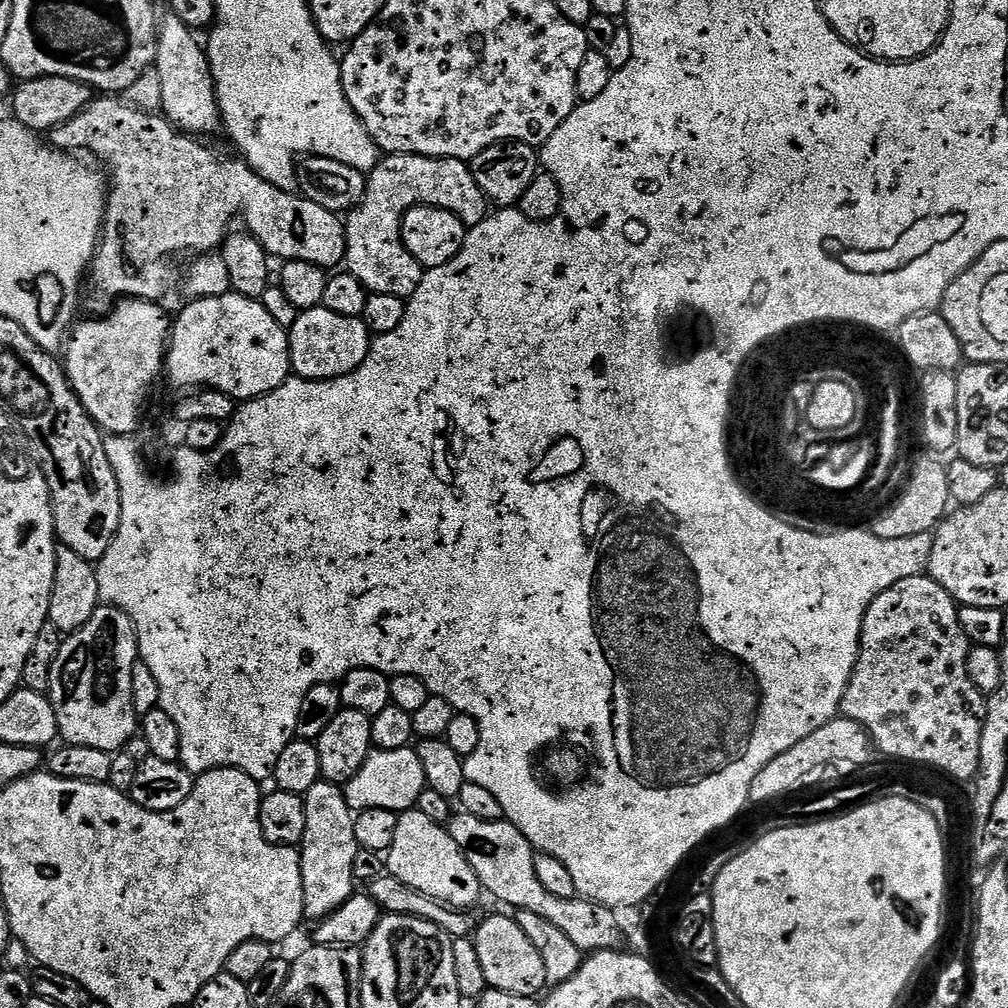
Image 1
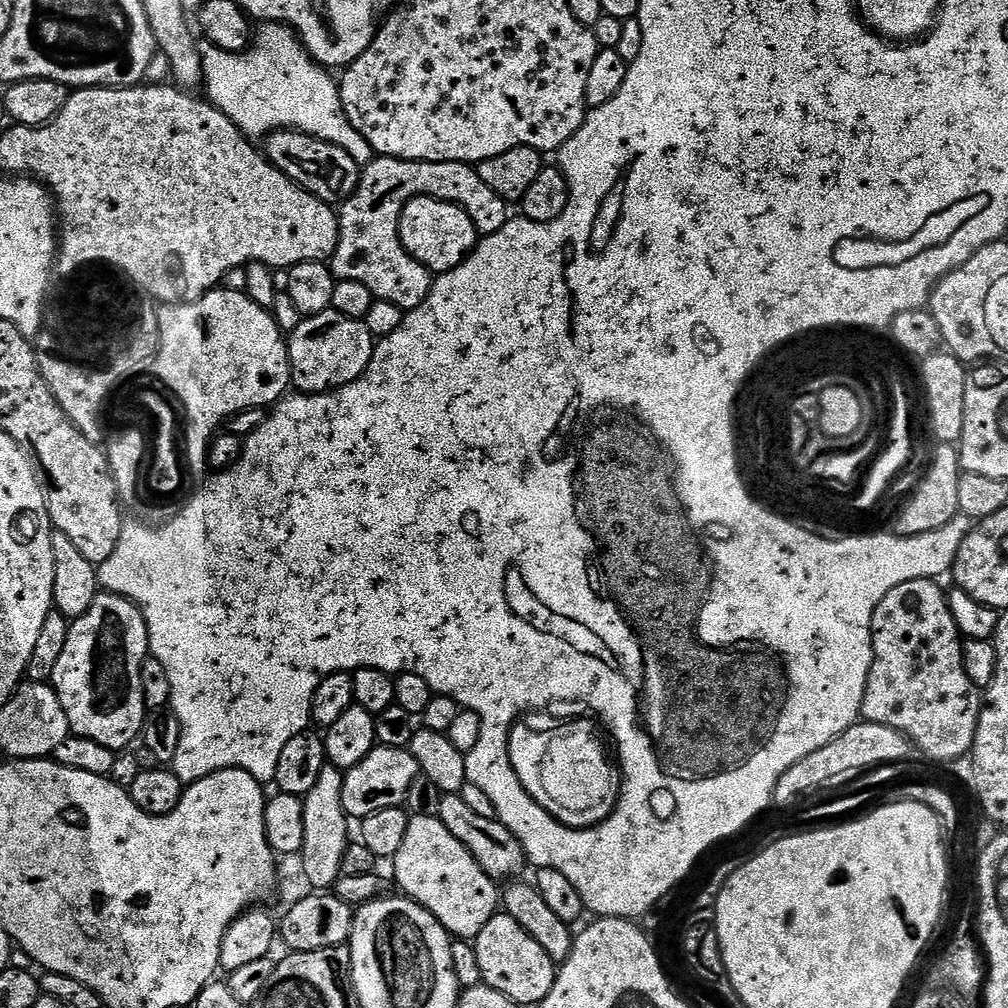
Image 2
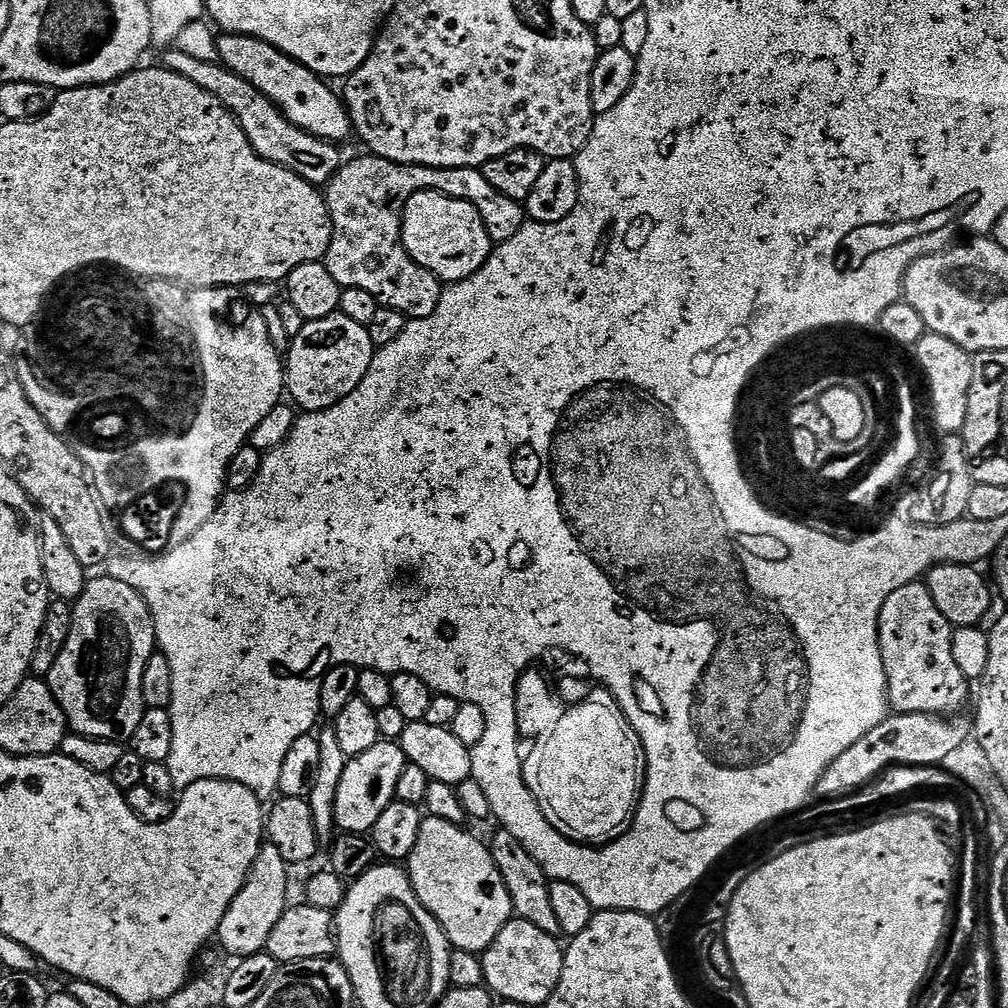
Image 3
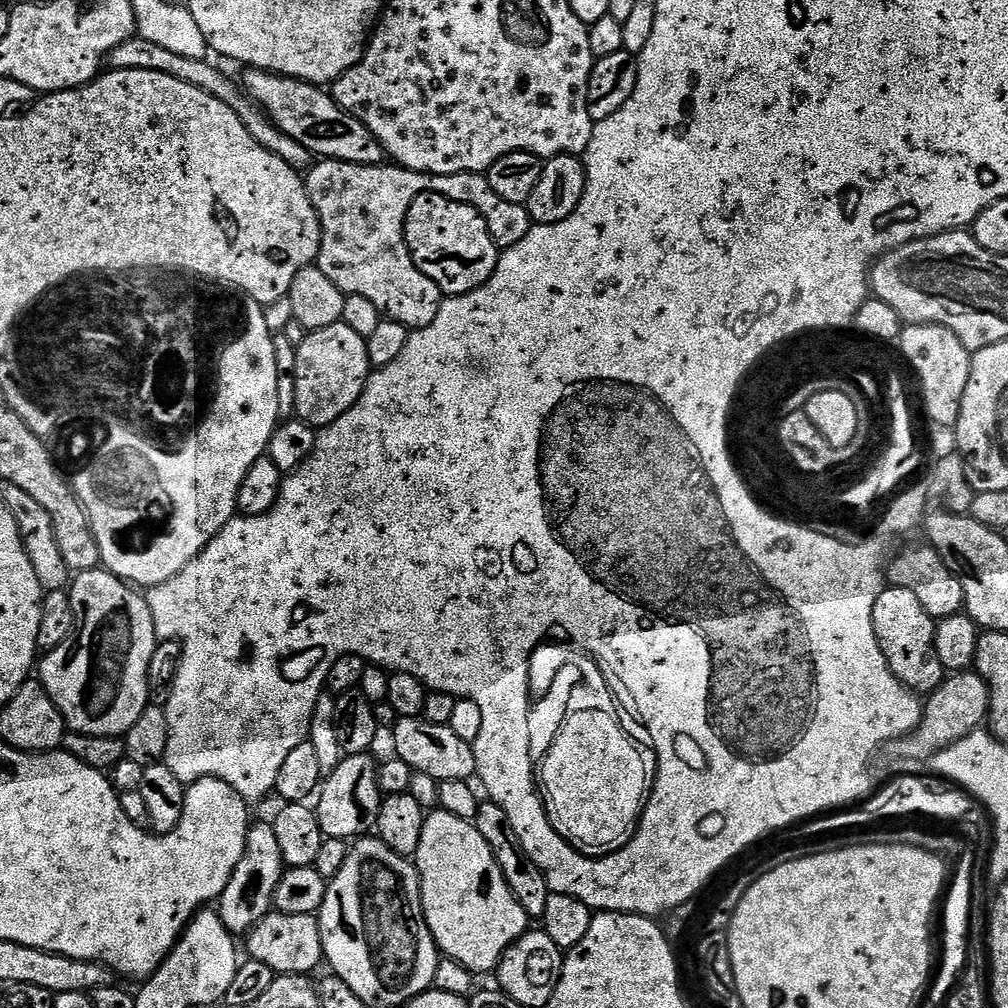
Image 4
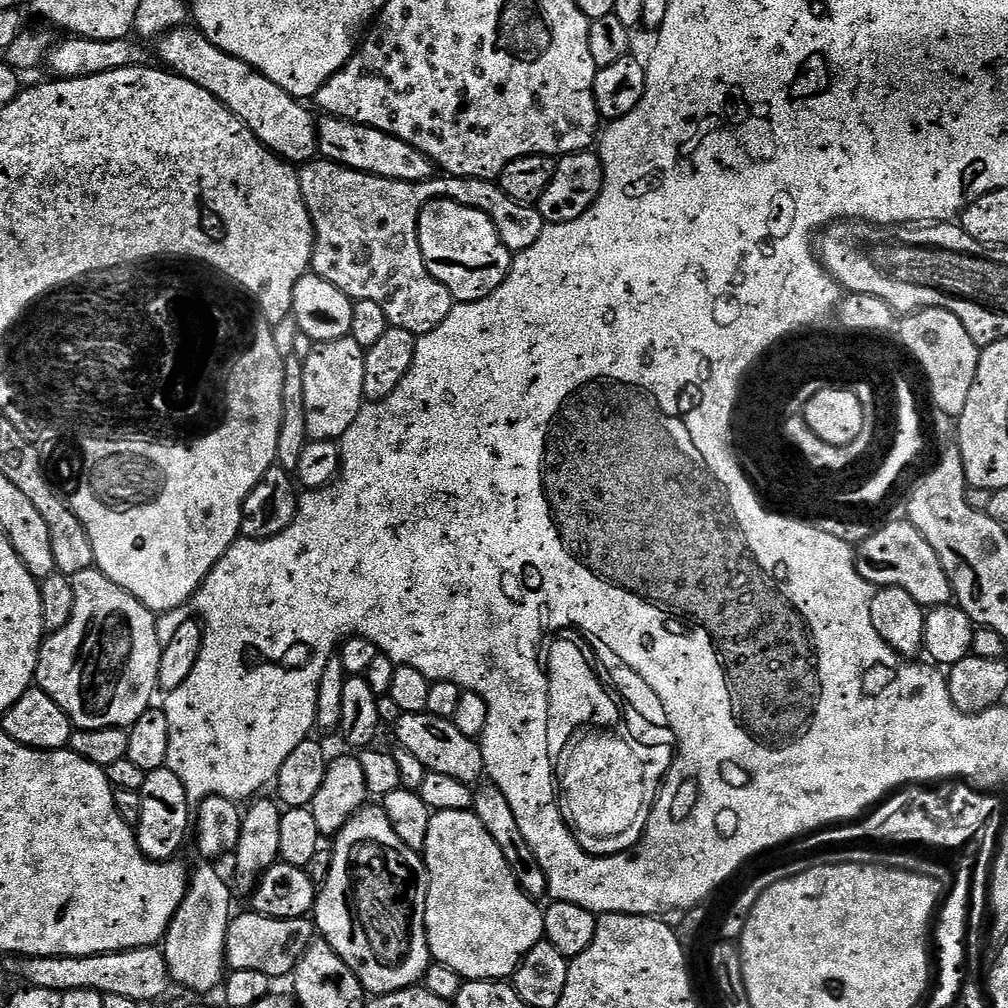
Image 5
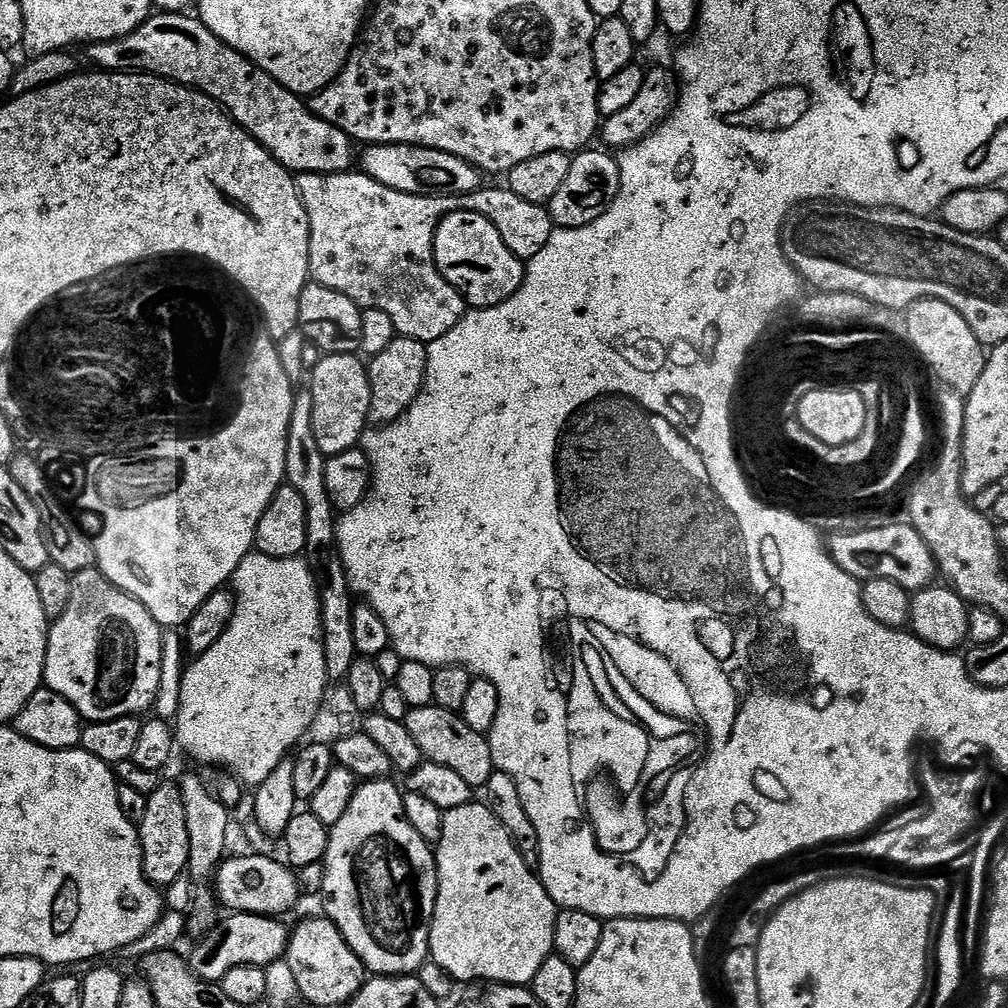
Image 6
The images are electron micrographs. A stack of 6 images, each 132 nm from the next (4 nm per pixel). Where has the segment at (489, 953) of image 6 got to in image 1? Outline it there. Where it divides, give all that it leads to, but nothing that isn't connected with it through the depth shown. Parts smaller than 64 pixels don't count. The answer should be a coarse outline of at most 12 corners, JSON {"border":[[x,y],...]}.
{"border":[[399,813],[386,872],[471,909],[480,882],[447,827]]}

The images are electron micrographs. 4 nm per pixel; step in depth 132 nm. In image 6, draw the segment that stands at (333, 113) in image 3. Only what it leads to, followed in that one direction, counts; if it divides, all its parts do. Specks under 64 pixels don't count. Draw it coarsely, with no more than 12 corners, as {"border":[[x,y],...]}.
{"border":[[369,144],[359,171],[402,194],[465,196],[480,169],[417,144]]}

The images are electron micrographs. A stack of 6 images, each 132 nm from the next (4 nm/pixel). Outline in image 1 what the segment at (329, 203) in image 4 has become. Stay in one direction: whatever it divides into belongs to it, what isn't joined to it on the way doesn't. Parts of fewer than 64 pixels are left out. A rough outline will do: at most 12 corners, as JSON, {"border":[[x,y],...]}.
{"border":[[388,154],[346,216],[347,271],[407,298],[426,270],[400,224],[441,208],[468,228],[490,201],[462,160]]}

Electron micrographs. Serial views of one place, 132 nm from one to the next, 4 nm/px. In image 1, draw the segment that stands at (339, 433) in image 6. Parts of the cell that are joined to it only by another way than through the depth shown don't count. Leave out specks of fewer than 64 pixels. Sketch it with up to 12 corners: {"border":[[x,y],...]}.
{"border":[[305,308],[288,332],[292,372],[333,380],[362,366],[358,316]]}

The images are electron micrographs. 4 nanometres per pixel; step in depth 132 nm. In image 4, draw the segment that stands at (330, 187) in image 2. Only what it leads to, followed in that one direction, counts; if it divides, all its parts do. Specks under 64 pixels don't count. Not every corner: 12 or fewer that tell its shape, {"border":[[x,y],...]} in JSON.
{"border":[[139,34],[114,46],[112,70],[154,70],[206,90],[242,118],[263,148],[294,169],[313,163],[207,59],[146,42]]}

